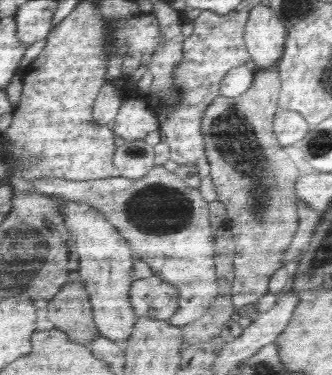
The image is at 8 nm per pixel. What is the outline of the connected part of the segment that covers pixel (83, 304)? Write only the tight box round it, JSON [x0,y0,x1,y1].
[47,280,100,344]

